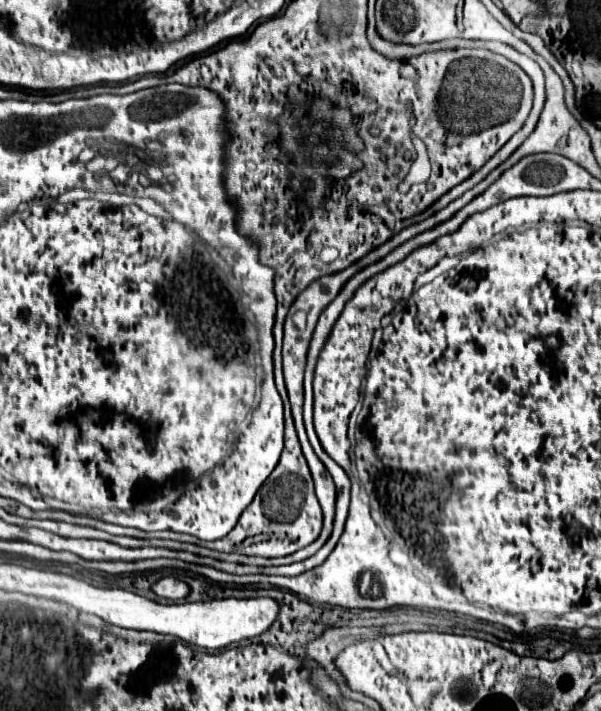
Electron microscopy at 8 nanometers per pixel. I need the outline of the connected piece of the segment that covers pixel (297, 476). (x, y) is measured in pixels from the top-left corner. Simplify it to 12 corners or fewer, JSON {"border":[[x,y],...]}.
{"border":[[293,418],[285,448],[219,552],[287,556],[323,524]]}

